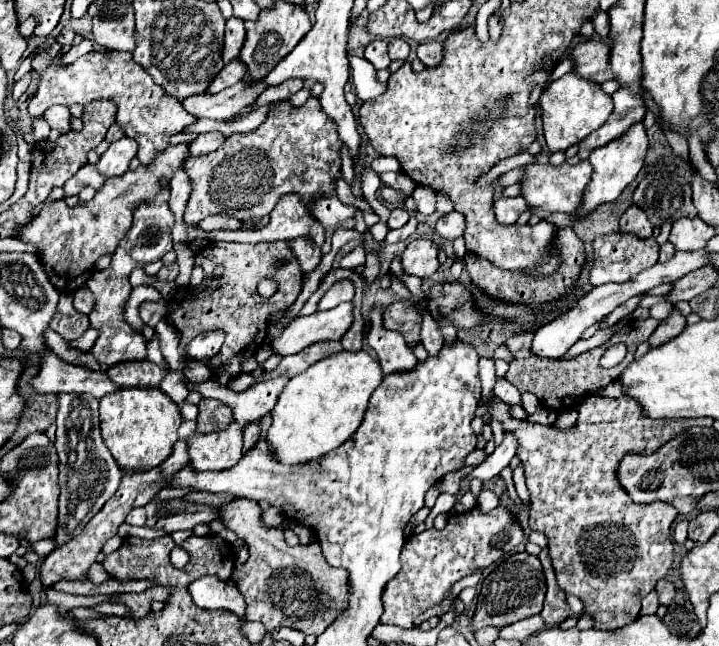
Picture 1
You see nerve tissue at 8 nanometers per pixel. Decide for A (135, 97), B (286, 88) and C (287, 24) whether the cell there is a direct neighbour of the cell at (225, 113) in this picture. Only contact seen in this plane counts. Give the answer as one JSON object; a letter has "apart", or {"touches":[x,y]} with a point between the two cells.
{"A":{"touches":[187,111]},"B":{"touches":[259,97]},"C":{"touches":[254,81]}}

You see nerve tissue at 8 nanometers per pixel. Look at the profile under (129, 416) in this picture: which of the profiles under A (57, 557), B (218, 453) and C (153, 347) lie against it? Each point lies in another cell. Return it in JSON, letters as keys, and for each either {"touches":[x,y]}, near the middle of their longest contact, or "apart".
{"A":{"touches":[154,466]},"B":{"touches":[178,428]},"C":"apart"}

